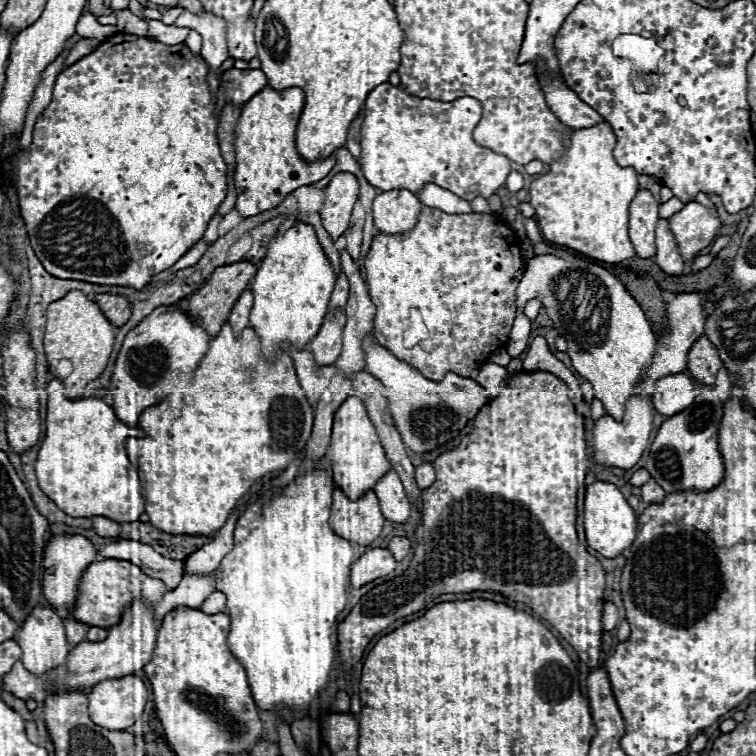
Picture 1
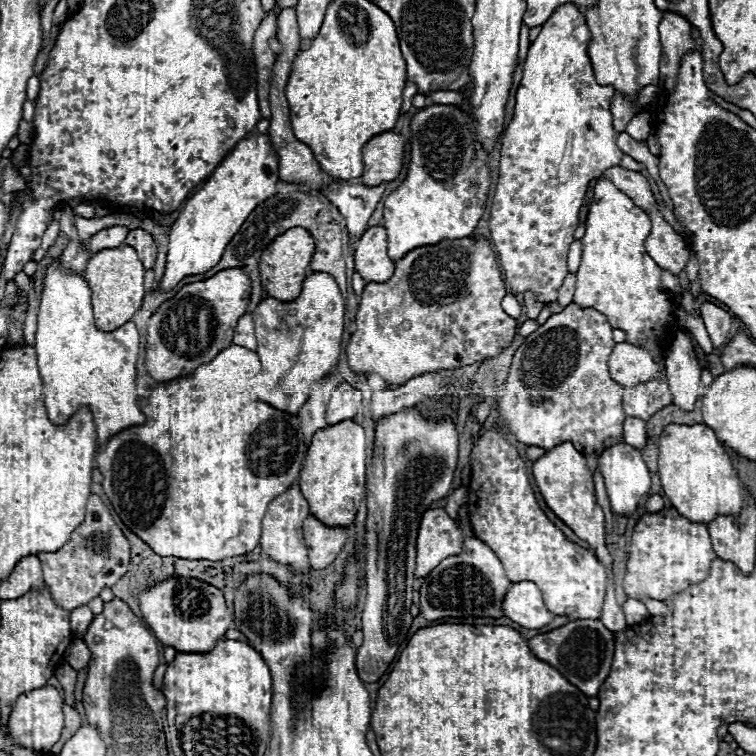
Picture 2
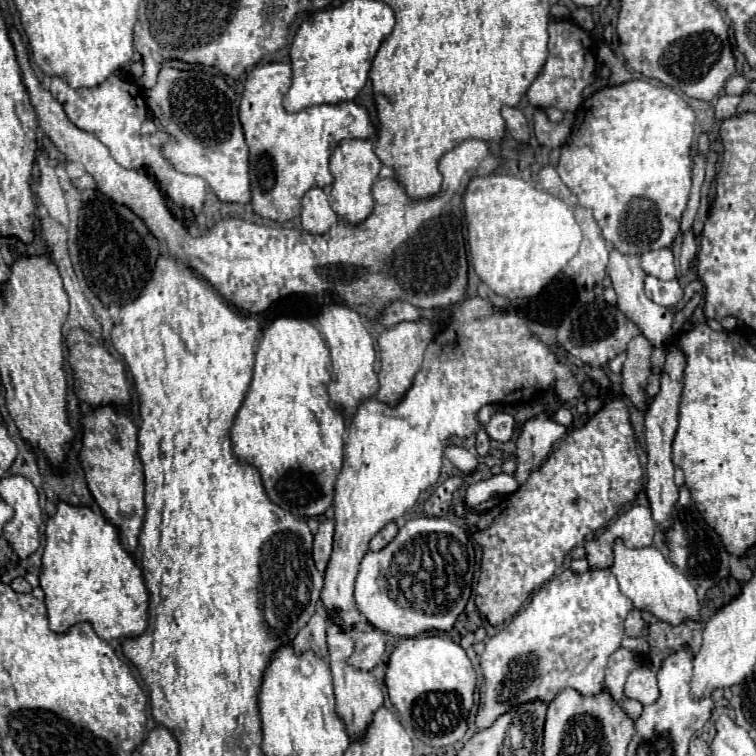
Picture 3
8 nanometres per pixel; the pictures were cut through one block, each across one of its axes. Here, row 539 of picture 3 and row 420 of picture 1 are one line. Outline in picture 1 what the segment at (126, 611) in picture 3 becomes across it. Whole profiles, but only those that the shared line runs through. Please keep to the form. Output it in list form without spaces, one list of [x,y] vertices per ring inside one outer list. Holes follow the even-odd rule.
[[[52,380],[48,384],[46,436],[36,460],[36,476],[42,492],[74,518],[104,516],[114,522],[138,520],[144,512],[144,500],[124,442],[142,436],[140,428],[122,424],[100,394],[90,394],[86,400],[70,400],[64,394],[62,382]]]

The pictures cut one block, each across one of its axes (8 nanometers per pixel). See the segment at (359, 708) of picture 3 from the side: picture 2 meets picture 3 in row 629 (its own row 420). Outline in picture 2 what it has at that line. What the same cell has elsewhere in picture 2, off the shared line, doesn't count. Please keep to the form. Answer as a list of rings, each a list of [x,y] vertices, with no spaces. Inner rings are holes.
[[[340,384],[328,402],[328,424],[336,424],[342,420],[352,420],[362,406],[362,394],[354,390],[350,384]]]

